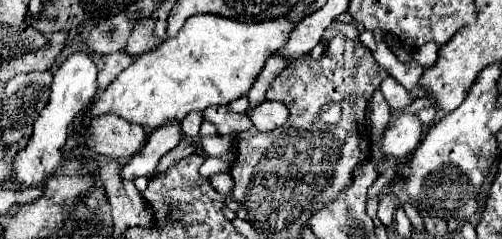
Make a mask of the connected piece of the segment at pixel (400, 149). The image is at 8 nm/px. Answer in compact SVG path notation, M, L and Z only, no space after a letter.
M403 113L399 117L393 117L389 127L385 129L385 137L381 139L381 151L385 157L401 159L417 149L421 143L423 123L415 113Z

